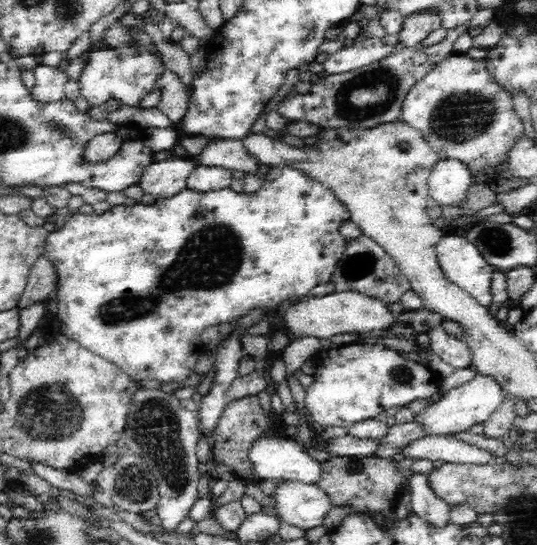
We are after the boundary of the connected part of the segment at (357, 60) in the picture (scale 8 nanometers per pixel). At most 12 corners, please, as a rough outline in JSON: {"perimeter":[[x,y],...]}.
{"perimeter":[[383,37],[341,47],[322,65],[344,74],[403,49]]}

